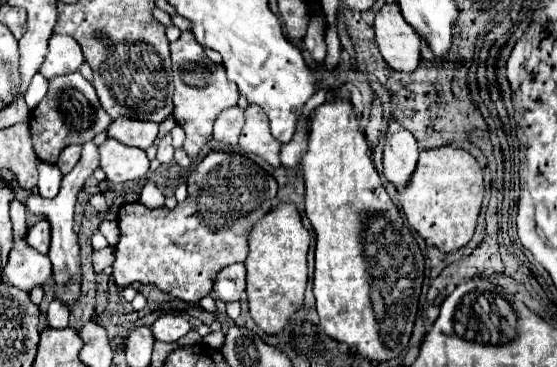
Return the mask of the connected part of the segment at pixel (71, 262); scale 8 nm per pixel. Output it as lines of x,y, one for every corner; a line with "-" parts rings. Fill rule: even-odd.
92,141
82,145
82,159
78,161
78,167
74,167
74,171
70,171
68,175
64,175
62,179
62,187
60,193
54,199
44,199
38,193
28,193
28,197
24,199
24,205
30,213
44,217
50,223
50,233
52,233
52,243
50,243
50,251
48,257
52,261
54,267
54,279
56,279
56,297
60,297
64,303
72,303
78,293
80,293
80,247
78,247
78,237
72,229
72,219
74,219
74,205
76,205
76,197
80,193
80,189
84,187
84,181
94,173
94,169
98,167
98,149

